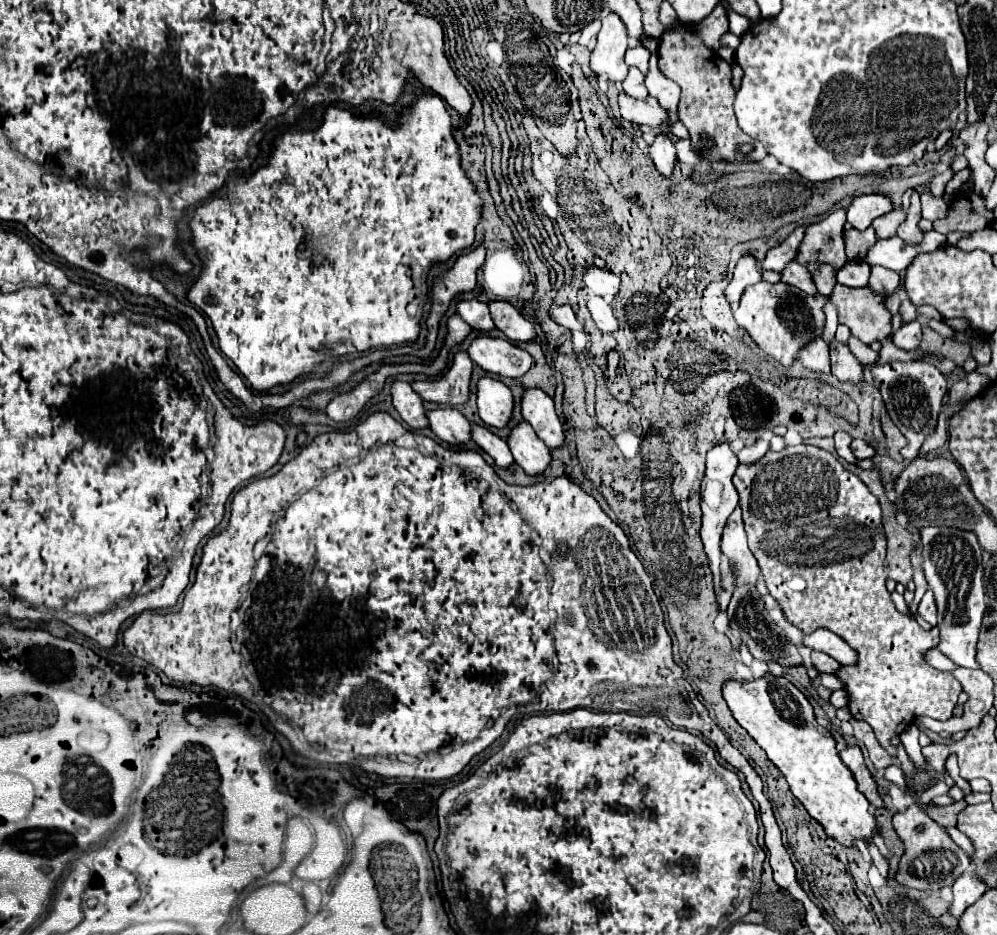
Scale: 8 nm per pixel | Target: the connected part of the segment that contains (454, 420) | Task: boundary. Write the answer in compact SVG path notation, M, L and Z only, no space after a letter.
M451 407L445 409L429 409L425 413L427 421L429 421L429 429L441 439L447 441L451 445L463 445L467 441L471 441L471 423L457 411Z

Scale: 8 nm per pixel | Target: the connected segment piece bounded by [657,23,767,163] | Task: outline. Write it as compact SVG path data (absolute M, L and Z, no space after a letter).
M675 23L675 27L667 29L661 35L657 55L659 55L661 73L681 87L677 117L687 127L691 145L707 163L713 161L753 163L761 161L767 155L765 147L759 141L745 135L735 121L733 113L735 89L731 85L729 63L723 61L715 51L707 49L703 41L693 33L691 25Z

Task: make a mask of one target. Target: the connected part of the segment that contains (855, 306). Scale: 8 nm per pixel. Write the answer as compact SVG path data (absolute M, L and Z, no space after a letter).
M835 285L833 293L831 293L831 303L837 307L837 313L839 313L839 323L847 325L851 329L851 335L857 337L861 343L865 345L871 345L873 341L879 341L883 345L883 348L890 349L892 353L879 353L878 364L886 364L895 361L915 361L919 357L923 357L925 353L921 349L917 351L905 351L899 349L894 343L889 343L889 333L891 333L891 315L889 311L885 309L883 305L883 297L877 297L873 295L867 287L861 287L861 289L853 289L853 287L845 287L845 285Z

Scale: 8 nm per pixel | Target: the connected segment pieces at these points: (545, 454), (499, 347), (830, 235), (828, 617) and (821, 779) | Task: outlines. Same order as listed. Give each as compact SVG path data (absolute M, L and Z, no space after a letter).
M527 421L511 427L507 435L507 445L513 453L515 463L521 465L527 475L543 473L551 461L547 445L535 435L533 427Z
M477 335L469 345L467 353L471 361L477 363L481 369L513 379L527 373L533 363L531 355L523 347L507 339L489 337L489 335Z
M837 209L821 223L809 225L795 261L799 261L799 265L803 267L819 261L825 265L835 265L835 271L839 271L847 263L843 245L843 225L845 209Z
M815 445L785 447L779 453L769 451L753 465L739 465L733 485L739 491L739 507L743 509L749 549L761 567L769 593L777 599L787 619L803 633L825 627L855 647L857 663L845 665L833 673L849 695L851 715L869 723L879 743L889 749L891 755L893 745L889 745L889 739L903 733L915 717L927 715L939 721L951 719L963 689L951 673L937 671L923 661L923 651L939 643L937 627L923 631L915 619L901 615L891 601L891 593L885 587L885 533L881 525L881 507L867 485L847 471L837 457Z
M771 673L753 681L731 679L723 683L723 699L735 721L777 765L791 793L803 803L807 813L825 827L827 835L833 835L843 845L871 839L875 817L869 813L869 801L857 789L853 773L837 755L833 735L815 721L811 703L791 681L777 679Z

